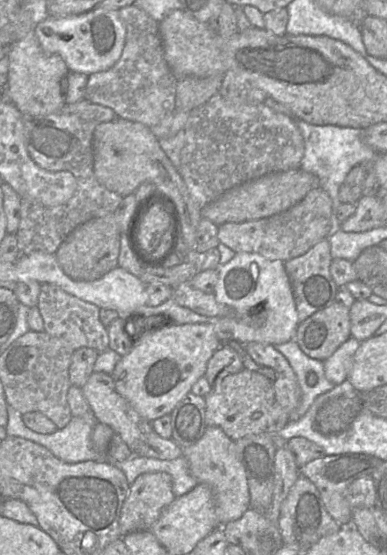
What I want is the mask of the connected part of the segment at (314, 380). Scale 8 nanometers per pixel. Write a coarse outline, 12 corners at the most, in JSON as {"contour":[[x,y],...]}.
{"contour":[[295,339],[275,345],[301,389],[290,414],[297,421],[318,396],[336,385],[324,362],[307,356]]}

